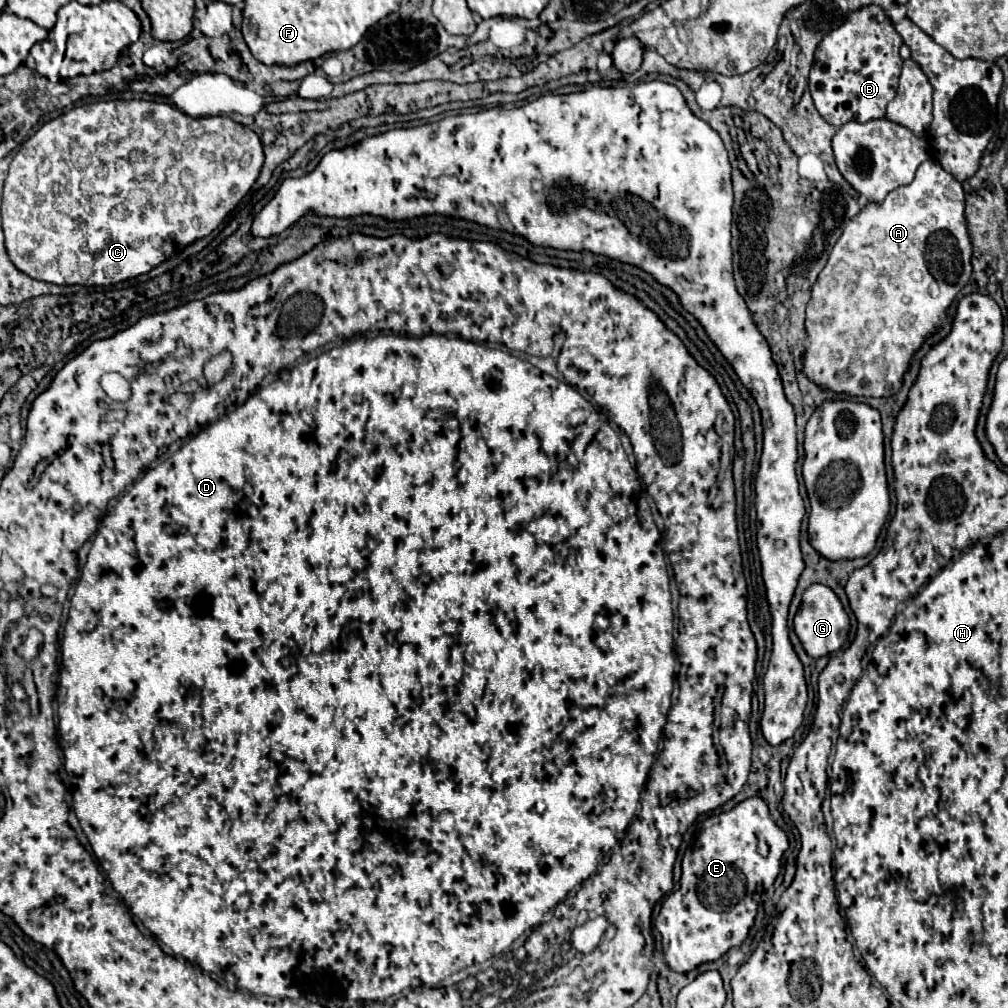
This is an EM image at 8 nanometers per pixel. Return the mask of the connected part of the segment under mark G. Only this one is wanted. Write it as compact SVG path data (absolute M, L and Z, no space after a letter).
M815 584L815 586L809 586L805 590L803 602L801 602L799 614L795 614L793 626L795 626L795 632L797 632L797 636L799 636L805 652L811 658L821 658L825 654L837 652L847 642L849 626L851 624L849 624L849 616L845 612L841 600L837 598L837 594L829 586Z

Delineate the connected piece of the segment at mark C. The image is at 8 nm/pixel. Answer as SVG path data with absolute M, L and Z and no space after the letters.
M99 100L75 106L61 116L43 124L29 140L25 140L19 152L13 156L9 166L9 174L5 178L3 190L3 232L5 232L5 248L9 260L23 274L51 282L51 284L83 284L83 286L111 286L139 274L145 274L167 260L177 246L189 246L197 238L211 234L219 222L239 204L239 200L249 192L253 182L257 180L263 166L263 146L255 132L247 126L233 122L227 116L203 116L191 118L165 102L149 102L149 100Z

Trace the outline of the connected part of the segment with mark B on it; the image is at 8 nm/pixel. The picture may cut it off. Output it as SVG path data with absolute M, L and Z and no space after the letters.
M879 6L853 10L841 26L831 30L815 50L815 62L809 74L809 90L817 112L833 126L849 120L869 122L883 118L887 104L893 100L901 74L901 48L893 22Z

